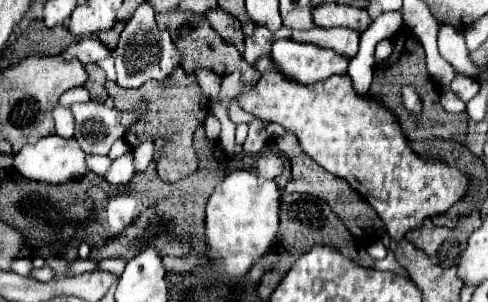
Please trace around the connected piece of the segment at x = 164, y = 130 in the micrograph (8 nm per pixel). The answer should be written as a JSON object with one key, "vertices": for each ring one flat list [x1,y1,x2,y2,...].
{"vertices":[[177,67,177,71,173,71,173,75,169,75,169,79,165,79,161,83,149,81,149,83,141,85,139,89,123,89,123,87,117,87,113,81,107,81,107,91,119,111,135,111,141,103,147,103,147,107,149,107,145,119,139,119,133,127,129,127,123,137,125,143,131,145,131,149,135,149,147,137,167,135,169,143,165,147,165,157,169,159,169,181,171,183,179,181,197,169,197,153,191,147,191,137,193,137,195,129,205,121,209,111,207,111,207,99,195,77,185,77,183,69]]}

